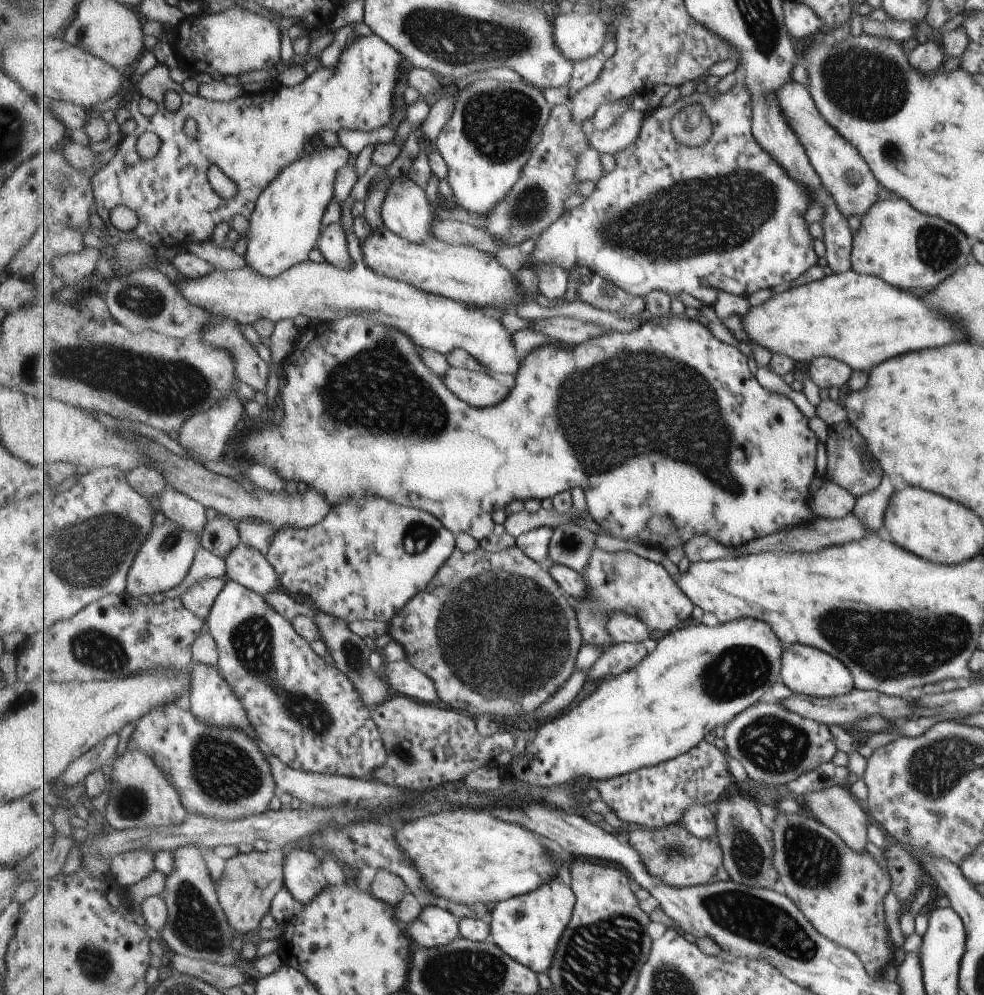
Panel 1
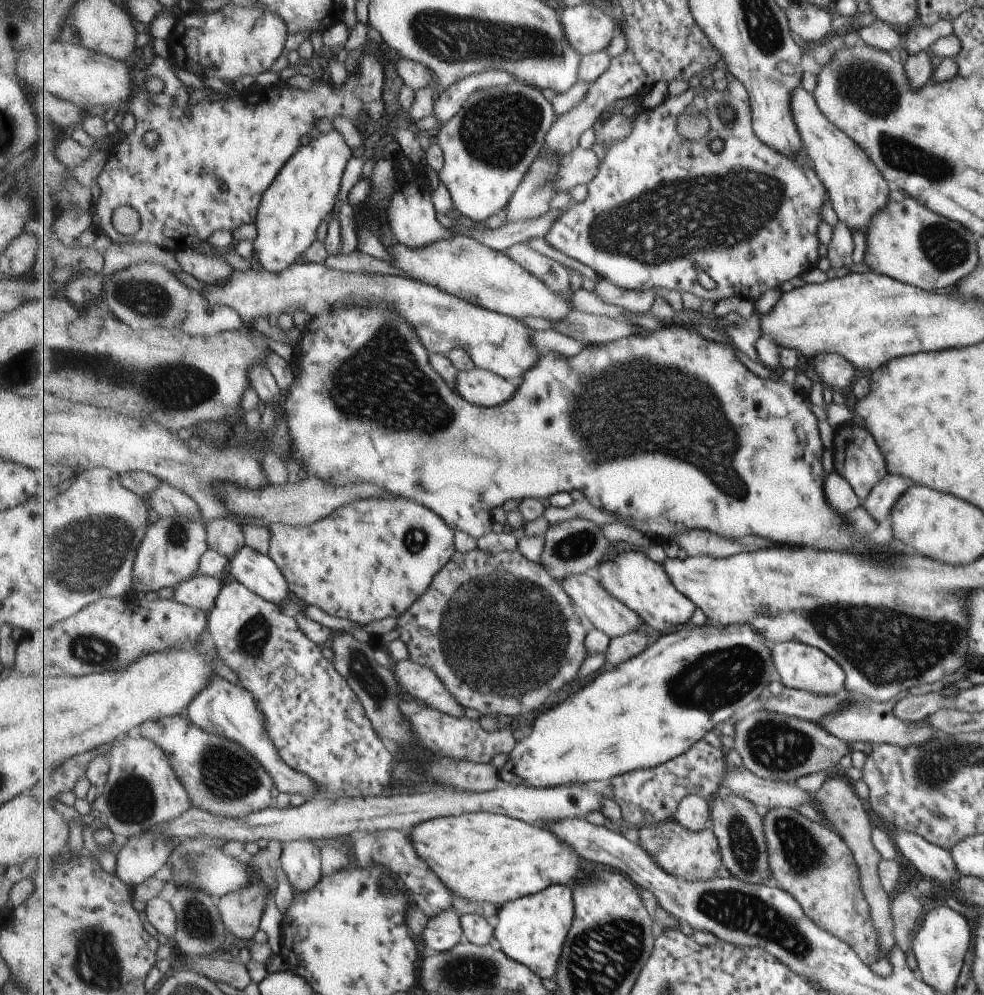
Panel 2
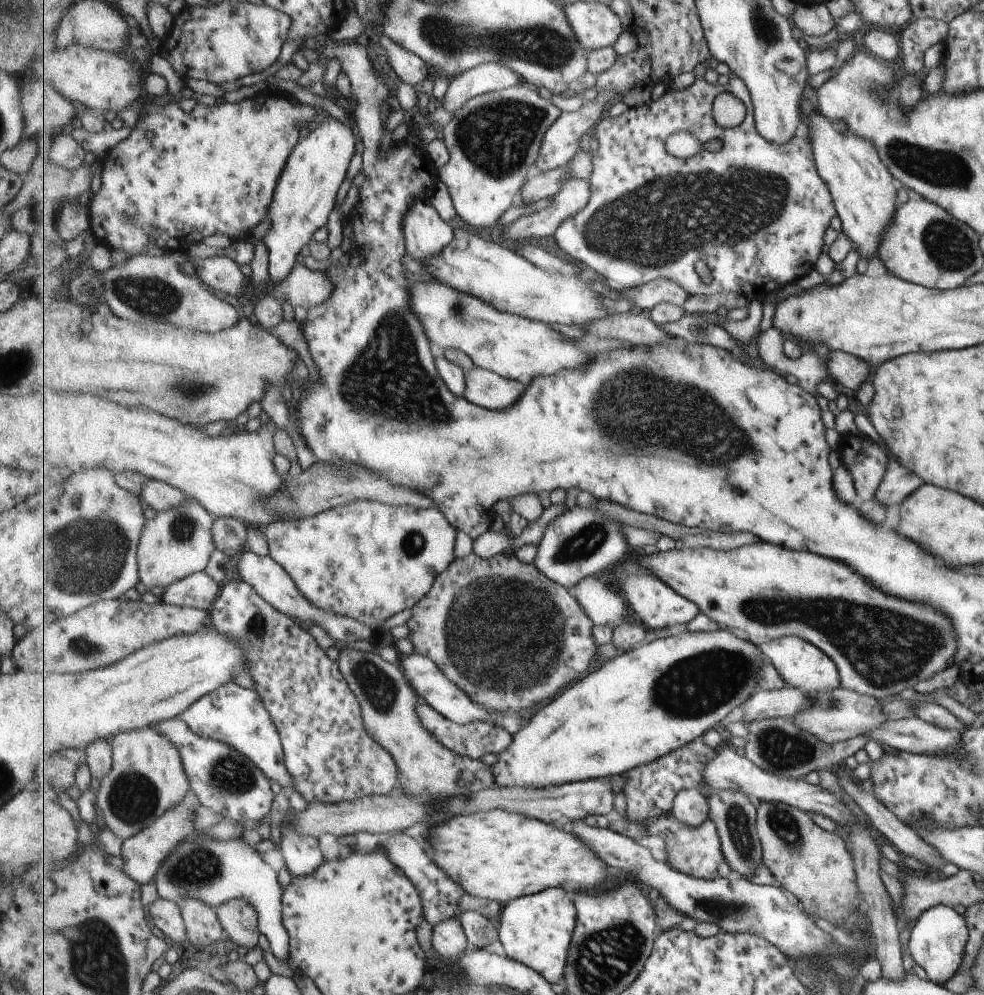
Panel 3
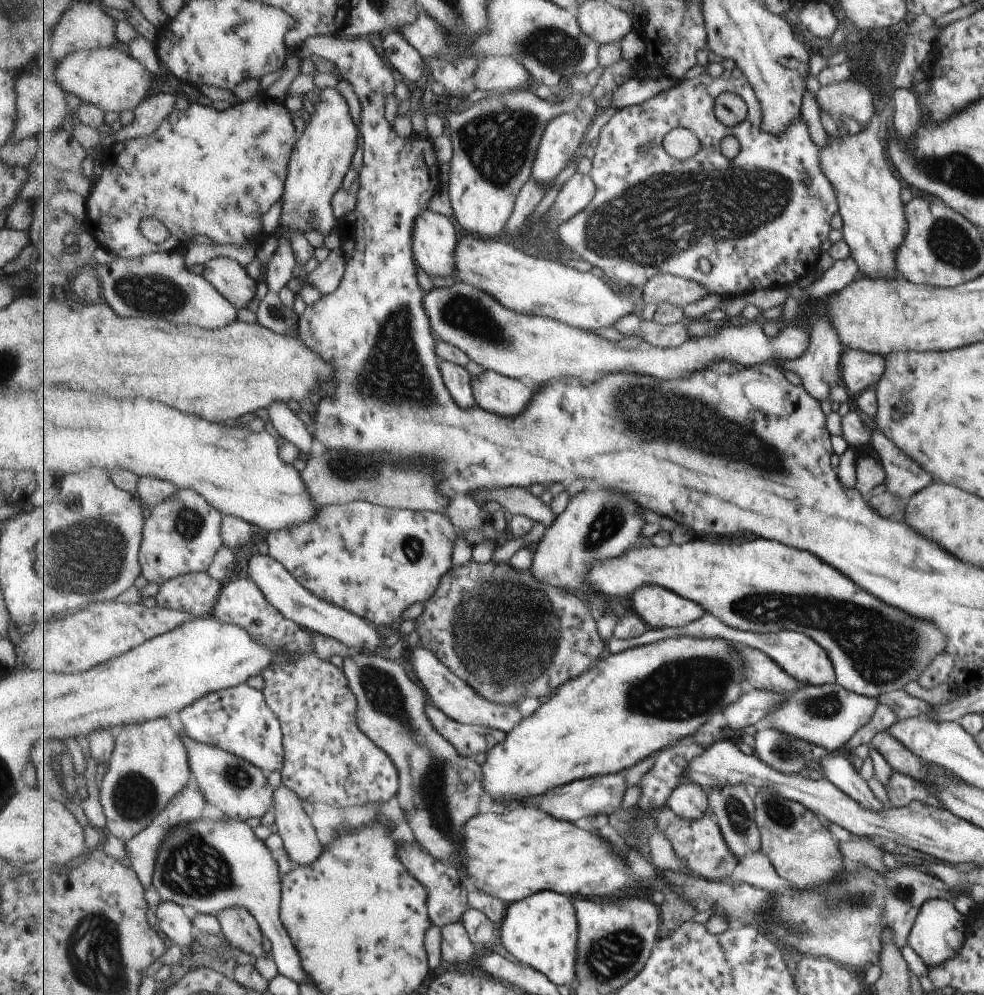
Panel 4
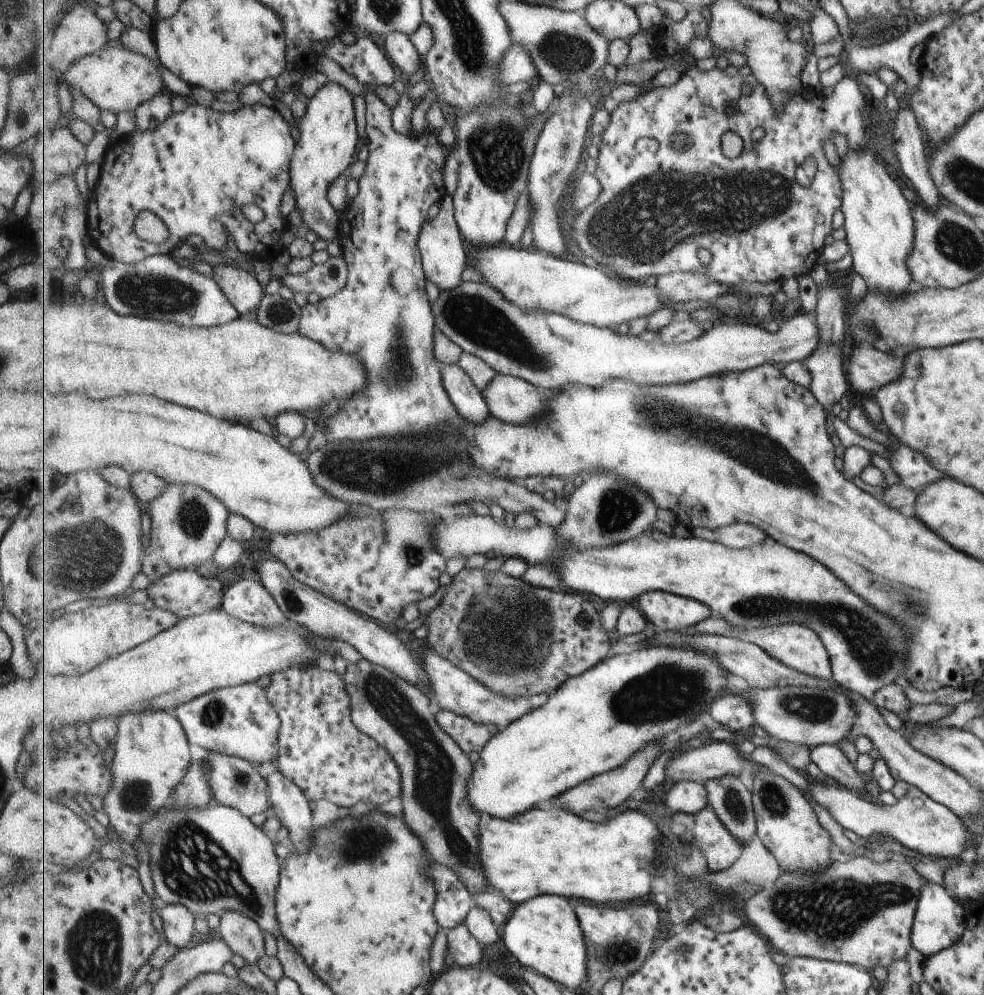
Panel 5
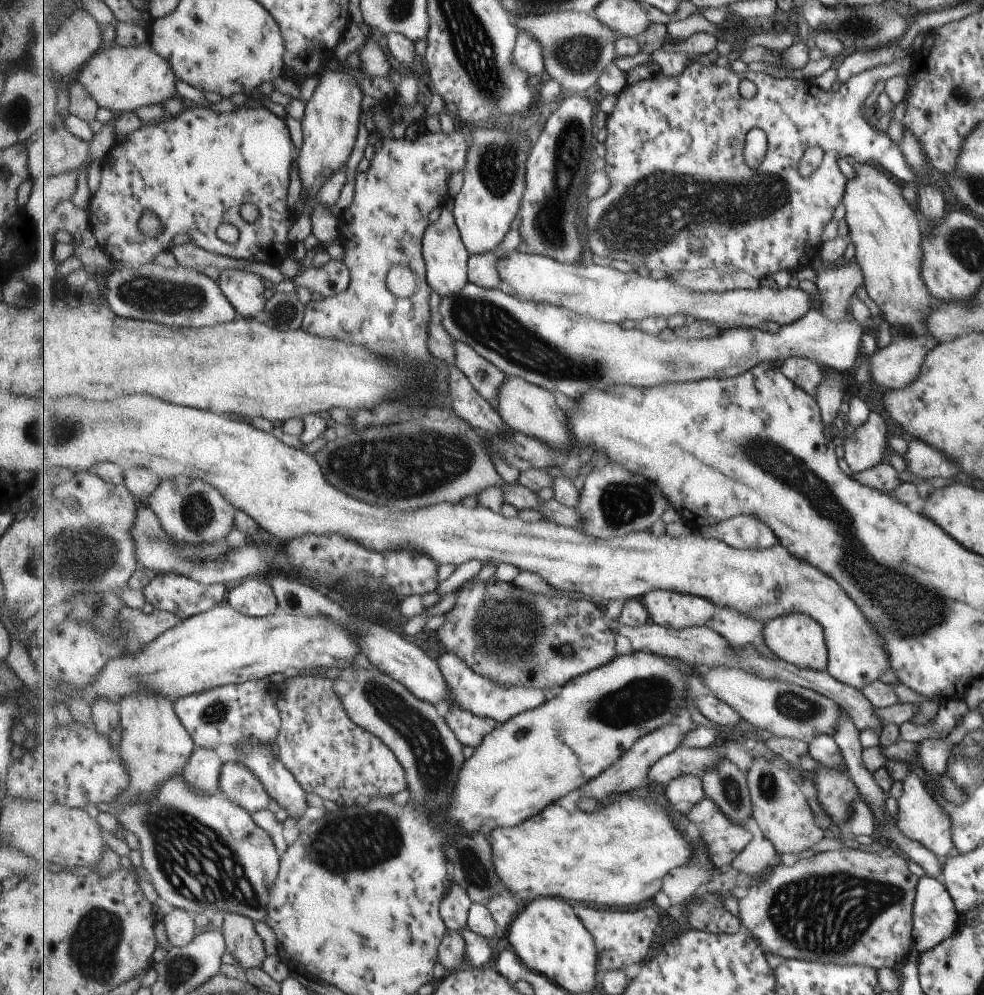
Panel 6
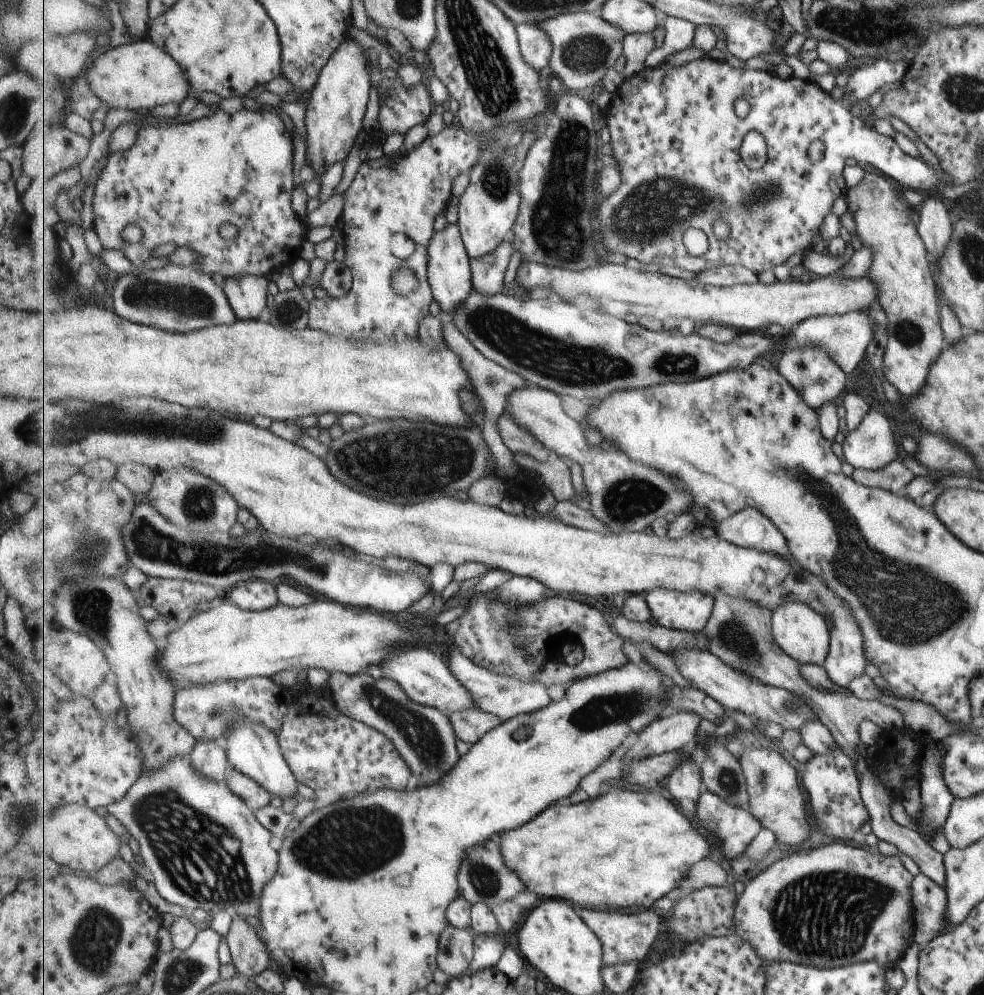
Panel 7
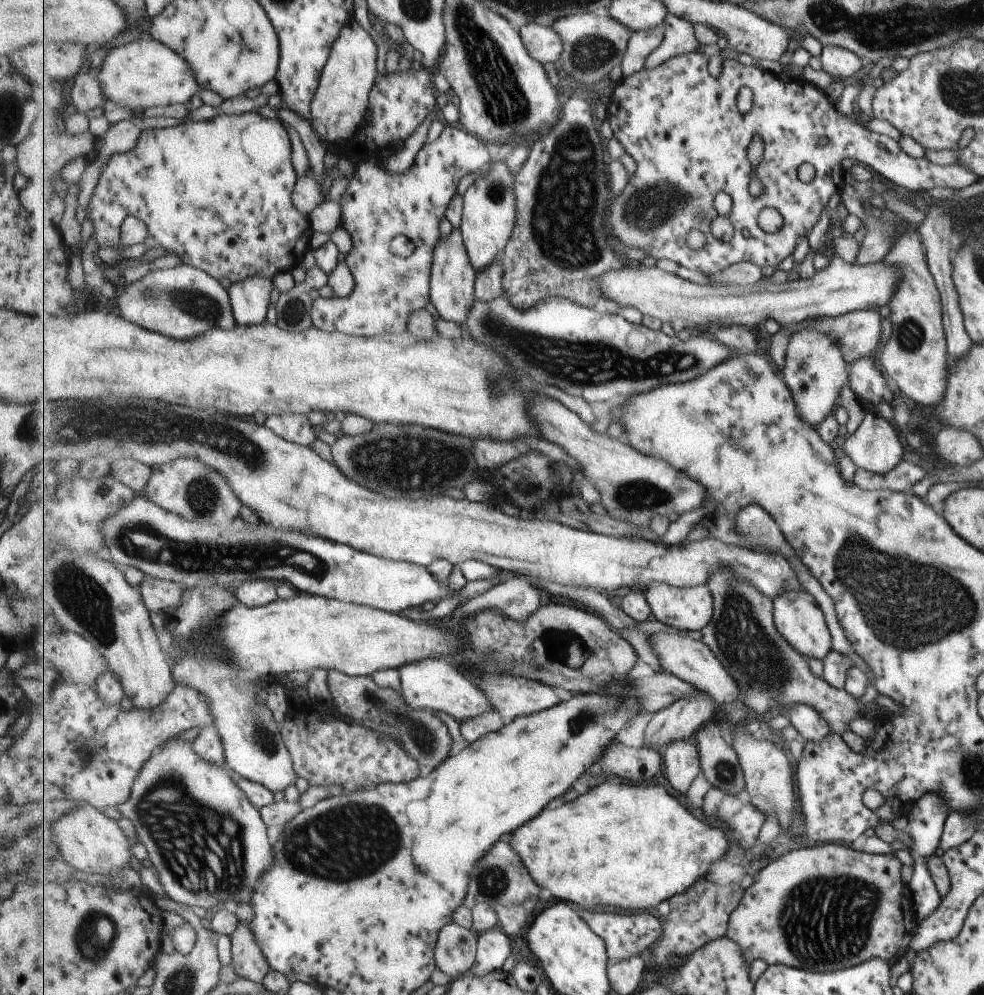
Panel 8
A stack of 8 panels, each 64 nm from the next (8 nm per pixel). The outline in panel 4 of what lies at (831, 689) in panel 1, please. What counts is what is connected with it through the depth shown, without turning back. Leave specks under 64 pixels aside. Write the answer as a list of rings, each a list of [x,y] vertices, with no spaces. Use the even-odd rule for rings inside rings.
[[[706,613],[699,621],[694,621],[685,627],[678,628],[651,628],[646,631],[644,636],[634,638],[634,640],[620,640],[614,635],[606,642],[608,648],[608,655],[621,653],[631,648],[641,647],[642,645],[649,645],[662,639],[674,637],[698,637],[706,639],[726,639],[738,644],[745,644],[766,652],[769,654],[790,676],[796,677],[806,686],[821,687],[825,684],[834,684],[837,682],[836,668],[833,664],[832,658],[828,653],[817,643],[812,640],[806,633],[800,631],[784,631],[776,634],[759,635],[753,632],[748,632],[742,629],[732,628],[727,625],[721,618],[716,618],[712,613]]]

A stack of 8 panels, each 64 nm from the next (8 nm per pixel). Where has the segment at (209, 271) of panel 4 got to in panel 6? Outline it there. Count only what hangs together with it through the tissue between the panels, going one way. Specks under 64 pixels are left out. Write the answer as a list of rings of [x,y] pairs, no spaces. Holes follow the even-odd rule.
[[[225,269],[221,272],[219,283],[240,316],[258,318],[269,300],[262,276],[238,269]]]

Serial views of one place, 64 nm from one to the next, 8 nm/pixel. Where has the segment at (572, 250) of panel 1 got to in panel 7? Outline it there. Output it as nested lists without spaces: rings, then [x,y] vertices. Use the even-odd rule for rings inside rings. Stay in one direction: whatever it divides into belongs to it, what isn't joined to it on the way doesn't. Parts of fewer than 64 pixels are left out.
[[[910,57],[903,60],[896,60],[896,62],[888,61],[888,59],[880,58],[872,64],[866,64],[864,67],[857,68],[846,83],[844,91],[839,92],[838,98],[832,98],[832,94],[826,94],[826,91],[822,87],[818,88],[818,83],[808,82],[808,79],[797,78],[796,76],[790,76],[788,79],[780,78],[778,75],[774,75],[770,72],[760,69],[745,70],[744,68],[734,68],[724,61],[713,61],[710,59],[698,59],[681,67],[673,67],[670,65],[662,65],[658,68],[650,68],[644,70],[642,74],[635,75],[631,79],[625,80],[622,88],[616,93],[615,103],[609,110],[606,116],[606,123],[610,128],[613,145],[613,156],[619,163],[619,169],[623,176],[623,185],[616,191],[609,195],[607,198],[602,198],[597,212],[597,222],[600,225],[601,236],[606,246],[605,250],[608,252],[620,252],[625,254],[628,258],[636,258],[644,264],[658,264],[658,266],[678,266],[678,268],[685,268],[690,272],[699,273],[702,271],[710,270],[718,267],[729,267],[730,265],[735,267],[748,267],[755,270],[758,274],[776,266],[782,266],[786,264],[787,260],[790,260],[792,256],[796,254],[804,254],[806,250],[810,250],[812,246],[812,240],[814,236],[818,236],[818,230],[826,218],[826,214],[832,210],[832,204],[834,200],[844,192],[844,176],[842,176],[842,168],[844,168],[844,162],[848,158],[854,158],[861,166],[874,166],[878,172],[886,174],[888,178],[896,180],[898,184],[906,186],[907,189],[921,192],[925,194],[927,190],[934,189],[934,187],[949,182],[951,184],[951,177],[946,175],[941,168],[928,168],[923,159],[916,159],[912,156],[904,153],[898,144],[892,137],[882,135],[874,129],[869,117],[854,116],[850,111],[852,104],[859,100],[865,100],[868,98],[876,98],[879,94],[880,86],[882,84],[888,84],[889,82],[902,81],[905,72],[908,70],[910,64]],[[747,97],[751,111],[745,118],[738,116],[736,112],[736,102],[740,98]],[[753,130],[760,130],[762,134],[766,136],[769,142],[769,159],[766,166],[759,171],[752,170],[742,154],[742,147],[745,143],[745,138]],[[814,140],[822,140],[824,142],[825,150],[823,158],[817,161],[815,164],[811,164],[808,160],[807,152],[808,147]],[[718,220],[726,221],[731,227],[731,233],[725,240],[720,240],[716,236],[716,230],[714,230],[714,224]],[[690,228],[702,228],[708,236],[710,236],[710,252],[706,254],[706,258],[702,255],[692,256],[684,244],[684,236]]]

